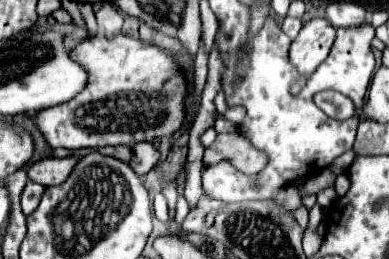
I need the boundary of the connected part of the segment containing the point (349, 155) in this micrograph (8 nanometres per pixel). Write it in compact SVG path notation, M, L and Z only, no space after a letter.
M347 151L347 153L343 153L339 159L335 159L335 163L331 163L329 169L331 169L335 175L347 173L347 169L349 169L351 163L353 163L353 159L355 159L355 151Z

